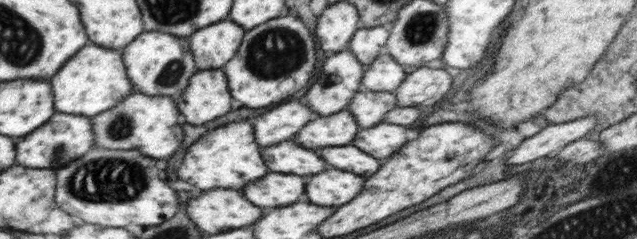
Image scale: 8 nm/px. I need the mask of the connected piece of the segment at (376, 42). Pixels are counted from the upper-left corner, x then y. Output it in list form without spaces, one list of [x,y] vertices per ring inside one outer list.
[[[387,26],[364,27],[354,34],[354,38],[348,44],[348,50],[354,53],[366,67],[375,61],[380,52],[384,51],[388,38]]]

